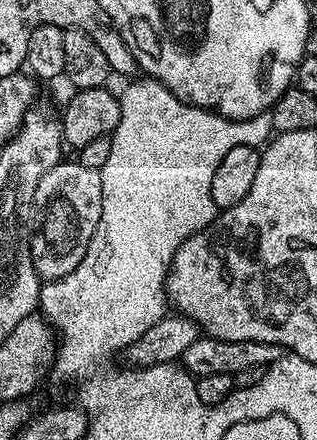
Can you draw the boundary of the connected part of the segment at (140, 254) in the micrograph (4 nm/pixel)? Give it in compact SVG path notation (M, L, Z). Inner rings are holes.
M129 80L124 93L119 94L120 122L110 135L110 156L99 170L102 215L94 231L94 239L90 239L82 263L78 263L70 275L40 286L39 310L58 334L54 377L56 375L60 381L68 381L75 373L94 368L96 361L119 349L120 352L127 350L143 333L150 331L154 323L165 317L168 269L176 253L172 249L172 241L164 237L164 217L168 217L164 209L176 209L176 201L168 201L168 197L172 197L172 193L180 193L180 189L168 189L168 185L180 185L180 181L184 181L188 189L196 189L196 193L200 193L196 201L204 201L204 205L208 205L212 197L210 183L214 183L214 171L218 171L218 163L226 159L228 152L243 145L263 146L274 133L271 112L259 113L245 121L231 121L211 109L187 105L161 81L140 80Z

